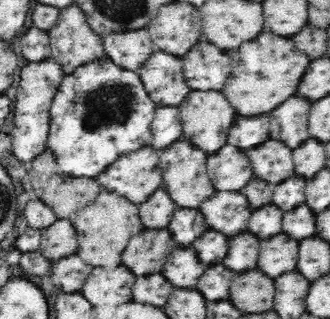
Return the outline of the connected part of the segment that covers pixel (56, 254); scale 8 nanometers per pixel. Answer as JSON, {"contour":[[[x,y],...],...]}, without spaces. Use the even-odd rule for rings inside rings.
{"contour":[[[56,220],[50,228],[42,229],[40,253],[50,262],[60,260],[62,256],[70,256],[78,250],[76,232],[70,220]]]}

